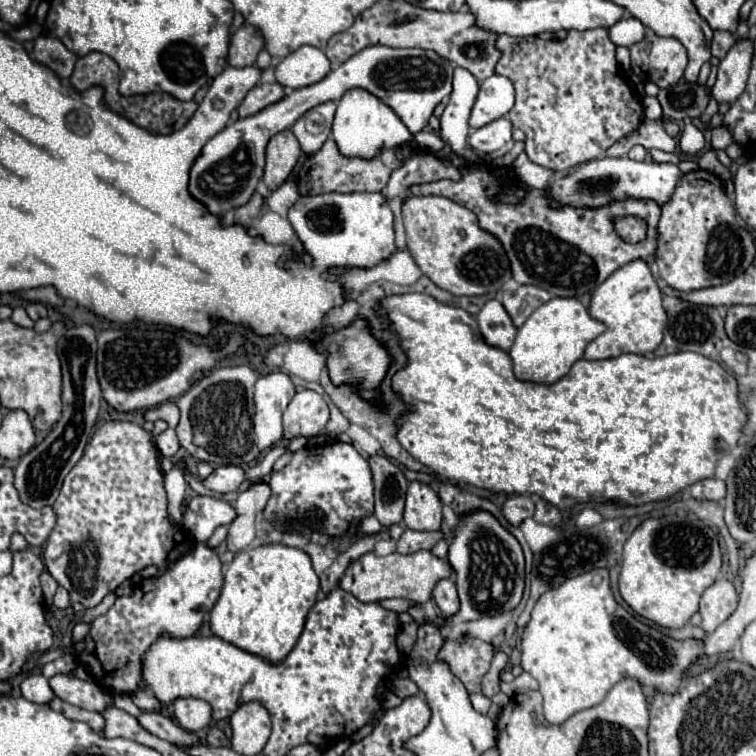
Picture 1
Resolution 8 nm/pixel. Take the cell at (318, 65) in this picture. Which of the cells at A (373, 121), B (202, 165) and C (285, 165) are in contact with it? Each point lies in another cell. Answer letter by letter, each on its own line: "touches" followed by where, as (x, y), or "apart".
A: apart
B: touches (311, 84)
C: apart

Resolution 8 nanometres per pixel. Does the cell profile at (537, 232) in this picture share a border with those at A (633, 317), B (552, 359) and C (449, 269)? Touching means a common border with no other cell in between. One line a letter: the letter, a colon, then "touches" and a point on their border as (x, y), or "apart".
A: touches (617, 270)
B: touches (564, 297)
C: touches (477, 220)

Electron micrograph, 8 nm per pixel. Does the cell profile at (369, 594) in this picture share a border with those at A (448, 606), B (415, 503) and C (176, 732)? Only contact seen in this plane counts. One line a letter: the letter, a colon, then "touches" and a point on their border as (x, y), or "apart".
A: touches (438, 580)
B: apart
C: apart

